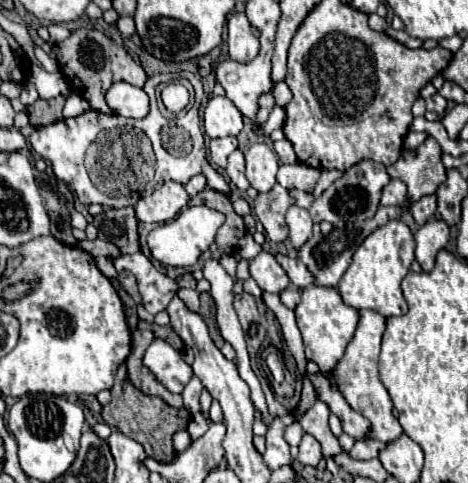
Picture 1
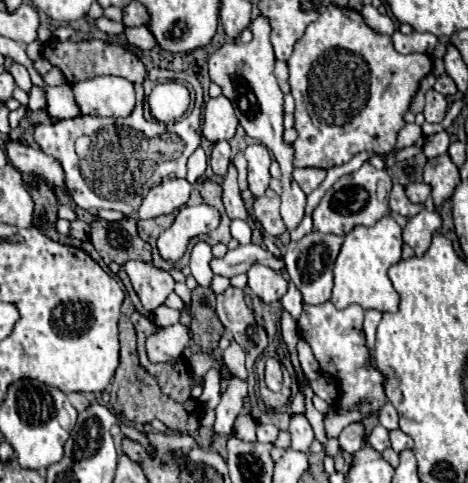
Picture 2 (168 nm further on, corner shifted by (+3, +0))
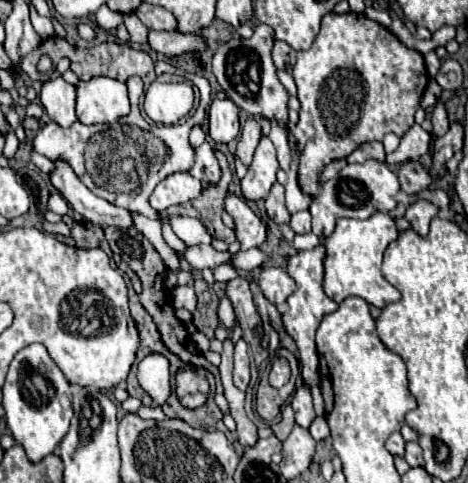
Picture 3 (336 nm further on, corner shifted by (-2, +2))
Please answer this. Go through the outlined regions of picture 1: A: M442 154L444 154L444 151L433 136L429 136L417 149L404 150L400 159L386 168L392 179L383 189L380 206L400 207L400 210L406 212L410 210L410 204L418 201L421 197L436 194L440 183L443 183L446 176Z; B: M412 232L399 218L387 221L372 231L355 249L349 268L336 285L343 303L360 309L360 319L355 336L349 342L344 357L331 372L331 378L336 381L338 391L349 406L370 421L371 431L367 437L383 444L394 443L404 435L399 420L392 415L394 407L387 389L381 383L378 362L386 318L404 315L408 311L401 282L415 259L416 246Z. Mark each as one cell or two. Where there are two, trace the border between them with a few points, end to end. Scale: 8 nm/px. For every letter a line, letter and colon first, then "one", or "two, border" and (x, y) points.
A: two, border (392, 178), (399, 178), (406, 185), (410, 203)
B: two, border (360, 310), (374, 310), (386, 317)

